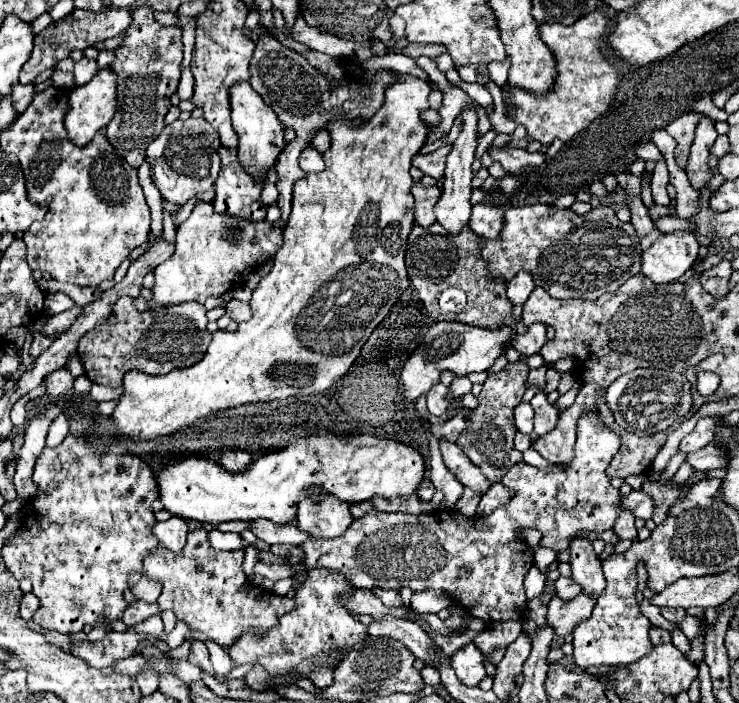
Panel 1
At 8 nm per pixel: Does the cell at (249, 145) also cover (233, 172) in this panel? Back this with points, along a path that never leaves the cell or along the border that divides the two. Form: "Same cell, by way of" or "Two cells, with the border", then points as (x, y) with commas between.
Two cells, with the border (237, 149), (237, 155), (240, 164), (242, 164), (244, 170), (248, 172), (248, 174), (255, 180), (257, 187), (260, 187), (261, 189)

